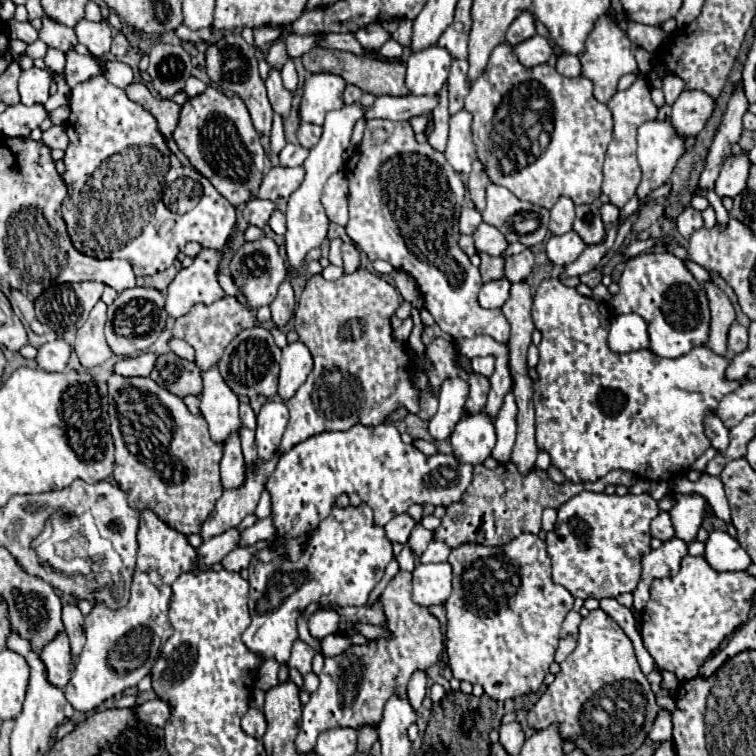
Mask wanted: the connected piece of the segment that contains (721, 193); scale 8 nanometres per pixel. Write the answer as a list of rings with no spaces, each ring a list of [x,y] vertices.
[[[747,154],[729,156],[721,168],[721,174],[715,182],[715,192],[719,198],[735,198],[743,188],[747,186],[747,174],[749,174],[751,162],[747,160]]]

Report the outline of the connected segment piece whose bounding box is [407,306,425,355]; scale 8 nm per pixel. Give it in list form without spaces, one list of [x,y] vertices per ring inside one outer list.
[[[411,306],[411,318],[413,318],[413,329],[408,339],[408,346],[414,350],[418,355],[423,355],[425,352],[425,345],[421,341],[421,334],[423,325],[420,319],[419,308]]]

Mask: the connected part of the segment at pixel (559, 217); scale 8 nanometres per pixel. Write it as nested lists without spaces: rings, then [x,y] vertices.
[[[559,198],[557,204],[551,208],[551,234],[567,234],[573,230],[575,220],[575,204],[569,198]]]

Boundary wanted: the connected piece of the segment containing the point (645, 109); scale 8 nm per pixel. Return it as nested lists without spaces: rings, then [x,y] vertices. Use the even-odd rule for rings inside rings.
[[[643,76],[637,78],[637,82],[627,88],[625,92],[617,92],[609,104],[607,104],[613,112],[613,122],[615,122],[615,134],[613,134],[613,140],[607,148],[607,154],[605,154],[605,164],[603,164],[603,192],[609,196],[609,202],[617,208],[623,208],[627,204],[627,200],[633,198],[635,194],[635,188],[641,180],[641,168],[637,164],[637,156],[635,156],[635,148],[637,148],[637,128],[647,122],[647,120],[655,120],[657,118],[657,108],[655,104],[651,102],[651,96],[649,96],[649,86],[645,82]]]

